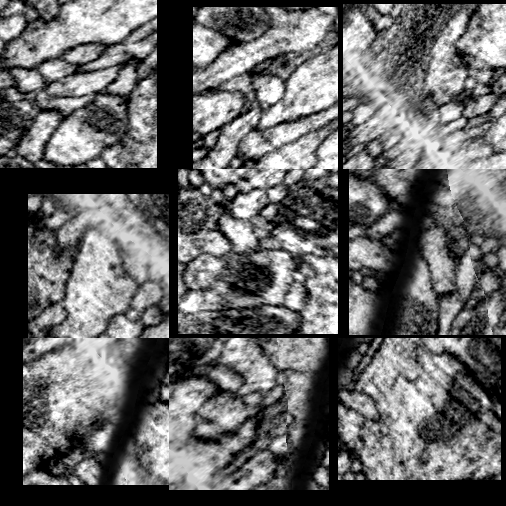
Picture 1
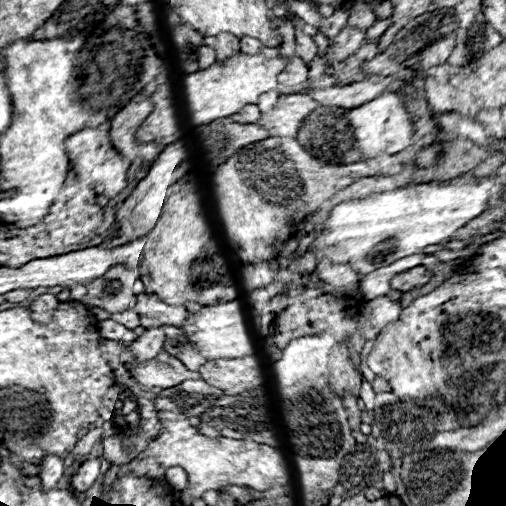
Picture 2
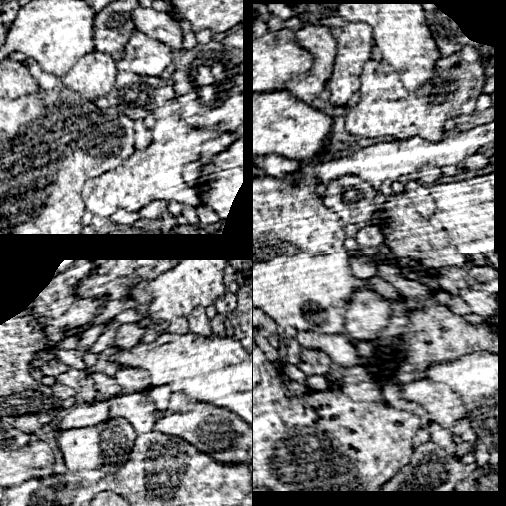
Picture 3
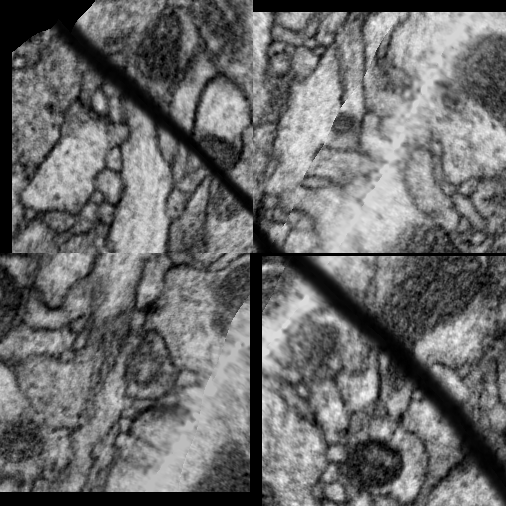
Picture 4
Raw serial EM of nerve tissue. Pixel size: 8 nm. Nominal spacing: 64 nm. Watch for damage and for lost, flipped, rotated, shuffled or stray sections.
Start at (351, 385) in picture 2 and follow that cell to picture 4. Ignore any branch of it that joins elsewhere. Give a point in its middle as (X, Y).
(431, 197)

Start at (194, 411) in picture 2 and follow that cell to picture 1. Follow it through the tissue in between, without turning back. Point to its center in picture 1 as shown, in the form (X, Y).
(256, 277)

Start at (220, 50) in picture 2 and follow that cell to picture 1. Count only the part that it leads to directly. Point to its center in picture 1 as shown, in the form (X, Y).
(121, 331)

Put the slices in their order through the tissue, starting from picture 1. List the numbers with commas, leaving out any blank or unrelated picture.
1, 4, 3, 2

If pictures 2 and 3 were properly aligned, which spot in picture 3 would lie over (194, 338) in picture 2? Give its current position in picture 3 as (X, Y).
(97, 21)

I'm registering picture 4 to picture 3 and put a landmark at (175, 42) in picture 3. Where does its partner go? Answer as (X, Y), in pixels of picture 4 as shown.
(341, 422)

